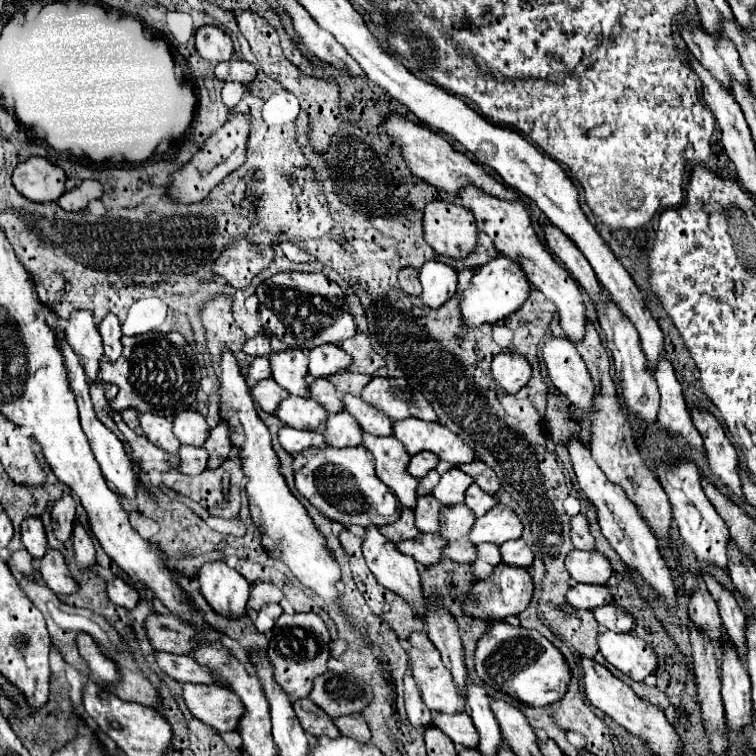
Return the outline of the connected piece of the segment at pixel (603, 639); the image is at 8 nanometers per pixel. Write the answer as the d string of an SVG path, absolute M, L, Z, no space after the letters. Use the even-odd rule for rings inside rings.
M604 629L598 633L596 641L606 661L634 681L642 681L646 675L654 673L656 655L652 647L640 637L632 633L614 633Z

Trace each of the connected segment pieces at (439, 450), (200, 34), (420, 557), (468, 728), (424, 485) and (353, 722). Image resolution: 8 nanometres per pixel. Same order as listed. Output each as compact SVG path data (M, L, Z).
M412 417L402 421L392 421L392 437L396 437L404 445L408 455L416 455L420 451L432 451L434 455L452 465L476 459L470 447L450 429L444 429L440 423L426 423Z
M206 25L196 31L196 51L200 57L212 65L230 61L234 51L232 51L232 41L226 33L222 33L218 27Z
M418 533L414 539L406 539L396 543L396 549L404 555L414 557L414 561L428 565L428 563L440 563L440 547L444 547L444 541L434 533Z
M466 711L452 713L452 715L436 713L432 719L432 727L446 733L456 745L462 745L462 747L476 747L476 743L480 739L476 735L476 729L472 727L472 719L468 719Z
M432 469L432 471L428 471L428 475L424 475L422 479L420 479L420 485L418 485L418 495L422 493L430 493L430 489L432 487L436 487L436 483L438 483L438 479L440 479L440 475Z
M358 713L356 715L342 715L342 717L336 717L334 723L344 737L352 737L358 743L370 741L370 729L368 729L366 721L362 719L362 715L358 715Z

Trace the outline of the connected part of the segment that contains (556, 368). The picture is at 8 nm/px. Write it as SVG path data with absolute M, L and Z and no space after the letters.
M550 335L542 345L542 361L552 385L580 409L592 407L592 379L584 361L574 351L576 347L566 337Z

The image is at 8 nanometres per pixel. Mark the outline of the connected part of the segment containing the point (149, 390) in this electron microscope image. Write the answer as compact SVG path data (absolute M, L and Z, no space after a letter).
M146 333L142 337L122 337L124 351L116 361L108 357L100 359L100 379L118 385L118 395L110 401L114 411L124 411L128 407L144 413L162 413L172 417L196 399L200 375L200 363L196 351L186 343L180 333Z

